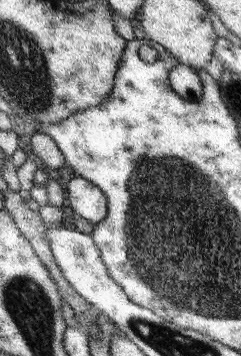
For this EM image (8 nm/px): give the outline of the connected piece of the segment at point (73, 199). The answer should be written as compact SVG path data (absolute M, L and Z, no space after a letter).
M77 175L67 183L67 190L68 202L75 214L95 225L104 220L108 206L107 198L102 190L86 178Z

